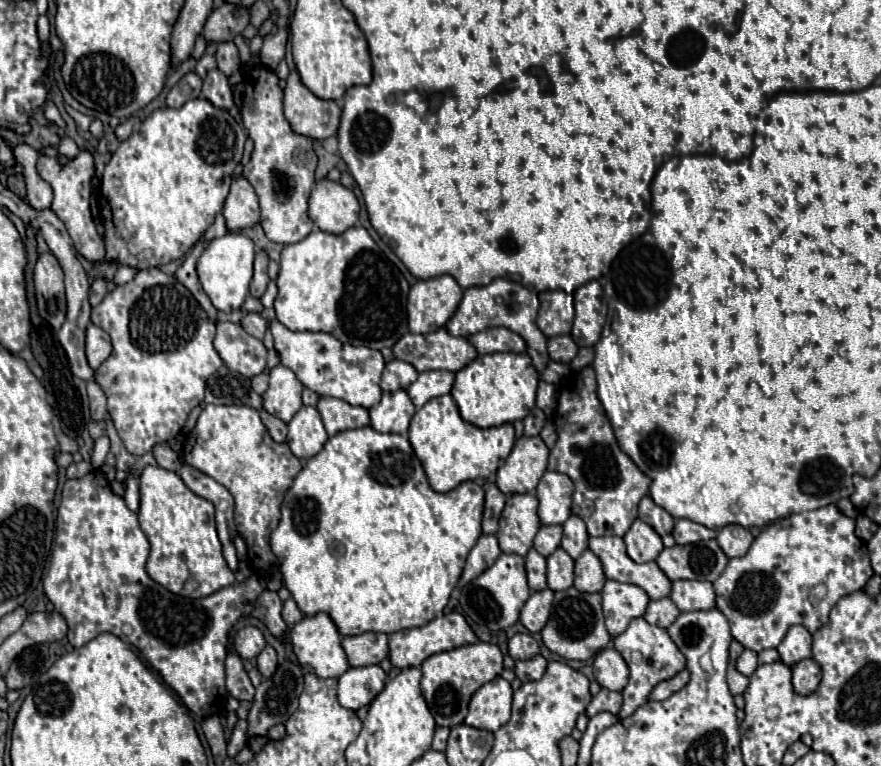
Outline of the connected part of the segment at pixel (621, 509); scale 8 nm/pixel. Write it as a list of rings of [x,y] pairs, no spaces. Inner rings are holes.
[[[592,366],[582,368],[564,382],[558,398],[554,426],[558,440],[550,450],[548,468],[572,478],[572,514],[586,522],[590,536],[624,536],[634,522],[638,502],[648,494],[652,480],[644,476],[630,456],[620,450],[608,416],[596,398],[596,378]]]

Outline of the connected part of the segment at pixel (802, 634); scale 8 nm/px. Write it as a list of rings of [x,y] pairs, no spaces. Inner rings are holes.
[[[792,626],[776,650],[780,654],[780,660],[792,666],[812,656],[812,634],[804,626]]]

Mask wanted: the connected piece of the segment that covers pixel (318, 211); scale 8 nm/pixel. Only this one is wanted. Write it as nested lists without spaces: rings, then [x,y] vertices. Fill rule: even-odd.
[[[324,178],[310,192],[310,218],[324,232],[344,234],[358,222],[358,212],[358,198],[338,182]]]

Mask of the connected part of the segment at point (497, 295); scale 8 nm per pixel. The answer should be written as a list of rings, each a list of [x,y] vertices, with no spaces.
[[[498,278],[498,280],[494,280],[488,286],[472,286],[472,288],[466,288],[460,306],[456,308],[454,316],[446,324],[446,330],[452,336],[468,338],[468,336],[472,336],[476,332],[482,332],[488,326],[504,326],[504,328],[510,328],[512,332],[520,334],[526,340],[528,356],[532,358],[534,368],[542,374],[546,370],[546,364],[550,362],[550,358],[548,358],[548,352],[546,352],[546,338],[544,338],[544,334],[540,334],[540,330],[536,326],[536,314],[538,314],[538,296],[534,292],[530,292],[524,286],[520,286],[518,282]]]

